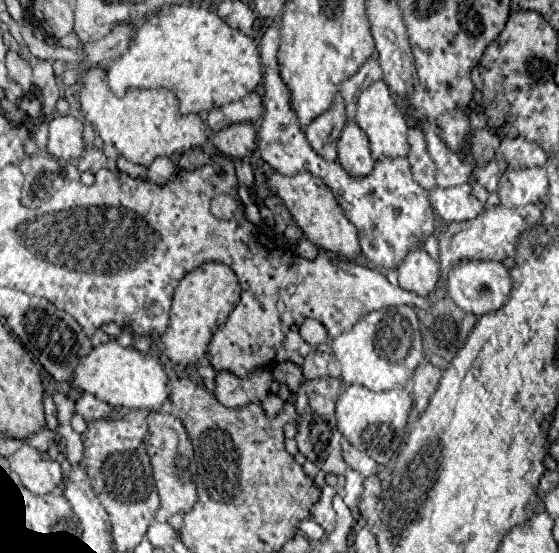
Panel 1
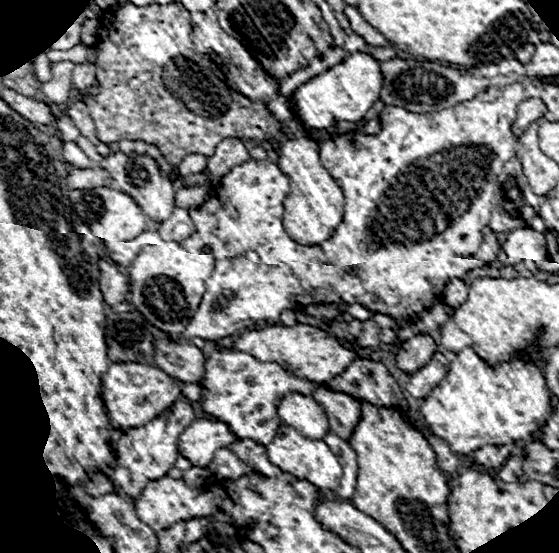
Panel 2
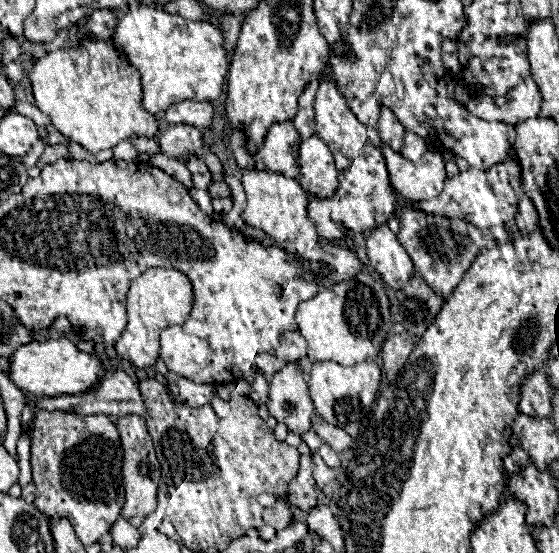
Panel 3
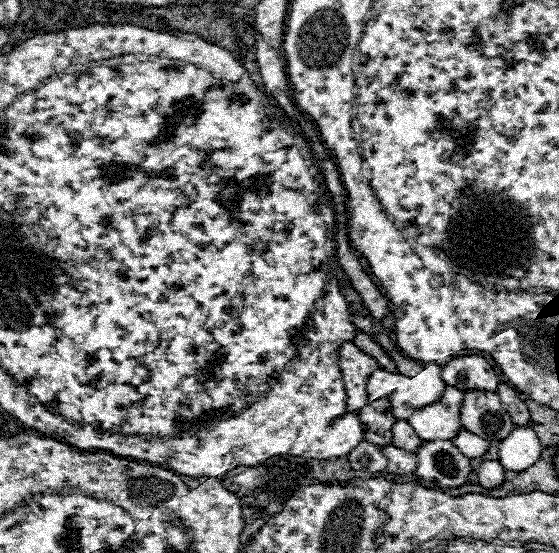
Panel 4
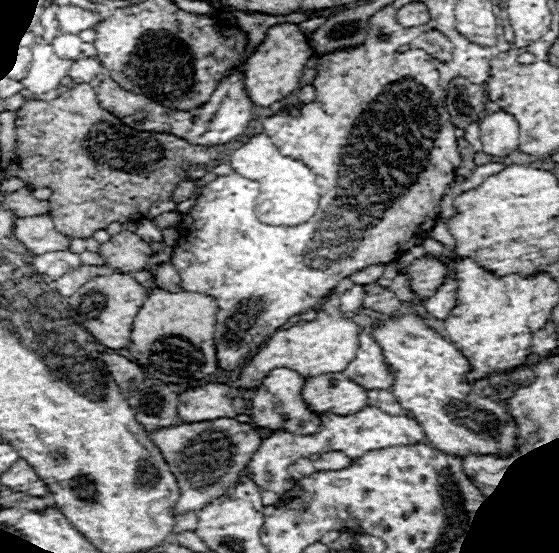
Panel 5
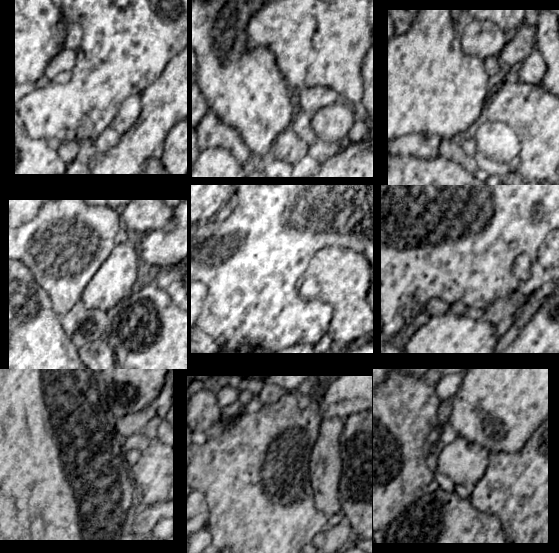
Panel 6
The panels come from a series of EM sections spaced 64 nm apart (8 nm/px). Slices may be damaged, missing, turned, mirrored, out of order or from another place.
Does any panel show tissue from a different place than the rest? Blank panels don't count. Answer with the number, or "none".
4

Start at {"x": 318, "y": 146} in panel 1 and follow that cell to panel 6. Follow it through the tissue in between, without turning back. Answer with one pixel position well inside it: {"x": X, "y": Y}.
{"x": 211, "y": 133}

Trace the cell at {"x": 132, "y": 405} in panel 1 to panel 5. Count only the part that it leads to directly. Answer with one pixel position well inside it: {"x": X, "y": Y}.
{"x": 273, "y": 70}

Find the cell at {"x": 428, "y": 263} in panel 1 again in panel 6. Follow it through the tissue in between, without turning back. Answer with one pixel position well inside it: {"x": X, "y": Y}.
{"x": 115, "y": 280}

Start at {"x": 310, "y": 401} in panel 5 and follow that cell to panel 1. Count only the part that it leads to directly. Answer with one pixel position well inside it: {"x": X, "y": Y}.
{"x": 354, "y": 153}

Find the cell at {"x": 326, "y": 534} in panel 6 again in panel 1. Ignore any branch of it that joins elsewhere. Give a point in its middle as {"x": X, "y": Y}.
{"x": 162, "y": 535}

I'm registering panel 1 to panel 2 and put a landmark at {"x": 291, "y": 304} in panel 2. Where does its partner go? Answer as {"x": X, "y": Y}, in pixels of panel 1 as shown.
{"x": 298, "y": 255}

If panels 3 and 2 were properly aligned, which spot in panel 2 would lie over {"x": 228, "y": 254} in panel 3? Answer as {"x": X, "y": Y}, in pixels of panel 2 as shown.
{"x": 311, "y": 286}

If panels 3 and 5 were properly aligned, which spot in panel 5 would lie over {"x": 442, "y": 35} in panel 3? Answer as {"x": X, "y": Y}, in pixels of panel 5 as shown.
{"x": 394, "y": 543}

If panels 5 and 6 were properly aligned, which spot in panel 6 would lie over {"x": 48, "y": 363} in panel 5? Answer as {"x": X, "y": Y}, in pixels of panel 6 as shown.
{"x": 51, "y": 405}

